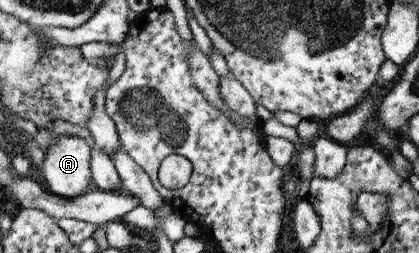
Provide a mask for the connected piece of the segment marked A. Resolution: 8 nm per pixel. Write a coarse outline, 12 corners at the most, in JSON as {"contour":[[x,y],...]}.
{"contour":[[55,135],[41,175],[50,194],[79,198],[90,181],[89,146]]}

